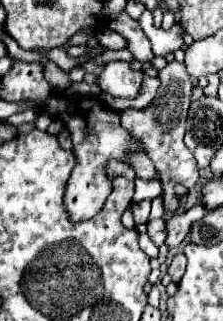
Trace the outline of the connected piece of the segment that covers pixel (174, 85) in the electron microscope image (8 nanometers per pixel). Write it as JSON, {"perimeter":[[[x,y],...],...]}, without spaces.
{"perimeter":[[[170,61],[160,71],[160,81],[162,81],[162,87],[158,91],[158,99],[154,99],[154,105],[144,111],[124,109],[120,113],[120,125],[136,139],[136,143],[144,147],[146,155],[154,161],[154,167],[160,173],[164,205],[168,211],[176,211],[178,201],[174,197],[174,185],[180,183],[186,189],[192,189],[198,183],[198,167],[196,167],[194,155],[182,141],[186,133],[186,113],[190,107],[192,81],[190,81],[190,75],[186,73],[184,63],[178,63],[178,61]]]}

